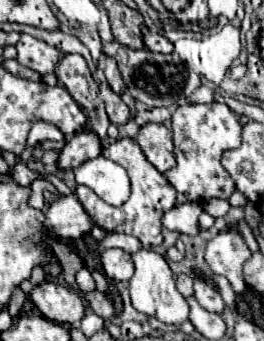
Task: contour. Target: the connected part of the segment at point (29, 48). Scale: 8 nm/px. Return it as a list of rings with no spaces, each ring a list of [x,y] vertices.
[[[21,34],[21,40],[17,42],[17,60],[31,68],[37,70],[41,76],[51,74],[55,70],[55,64],[59,62],[59,50],[45,44],[43,40],[37,40],[29,34]]]

